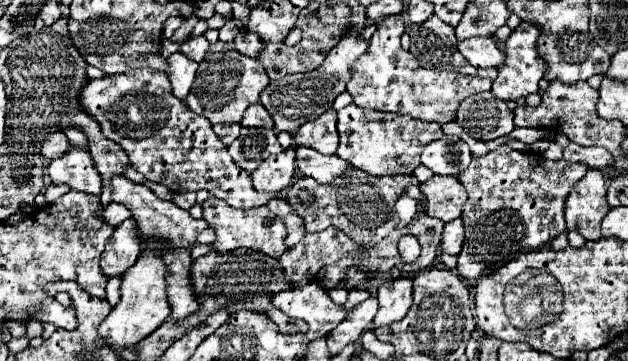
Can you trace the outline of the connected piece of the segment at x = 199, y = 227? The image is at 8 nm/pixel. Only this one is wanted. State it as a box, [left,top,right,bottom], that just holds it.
[111,176,207,248]

